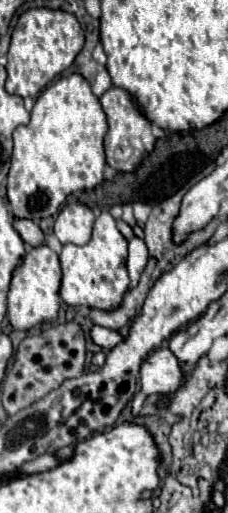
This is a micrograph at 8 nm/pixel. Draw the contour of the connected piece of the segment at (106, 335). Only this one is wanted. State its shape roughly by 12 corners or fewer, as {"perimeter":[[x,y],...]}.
{"perimeter":[[93,326],[91,338],[101,348],[123,340],[115,330]]}

